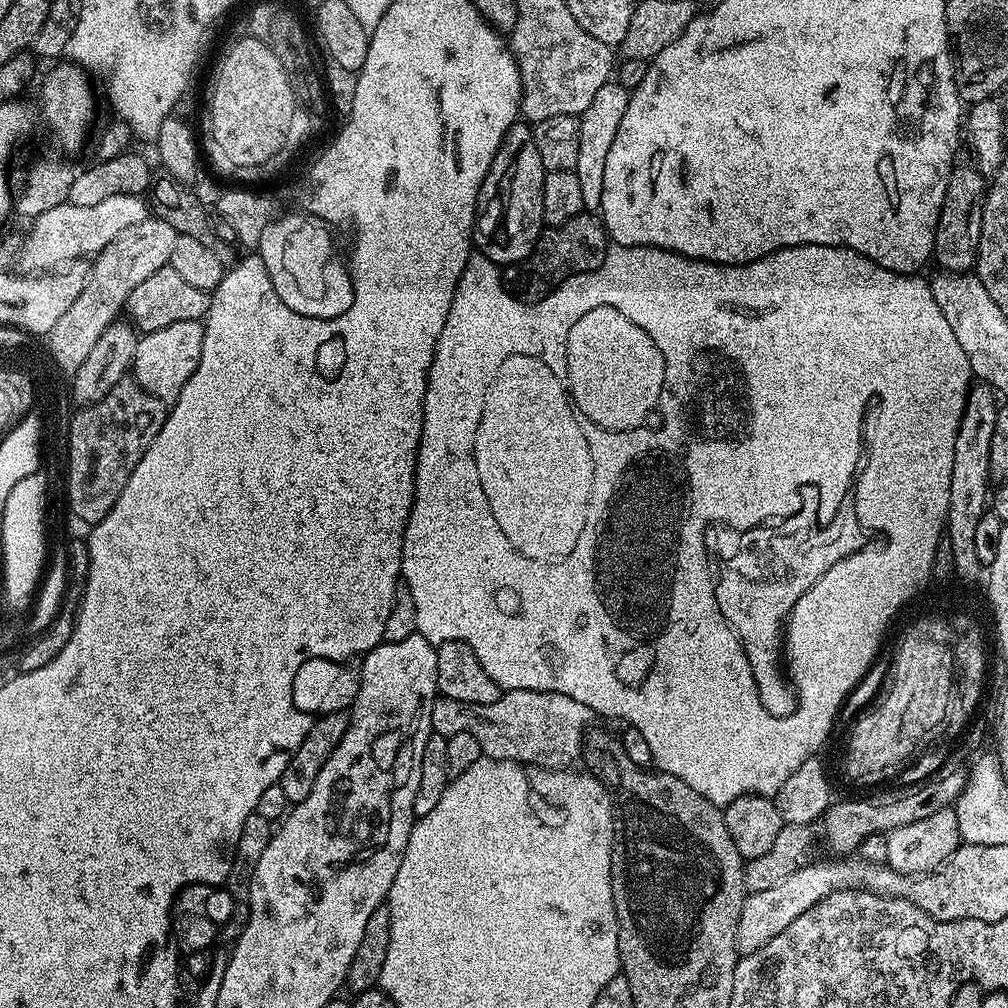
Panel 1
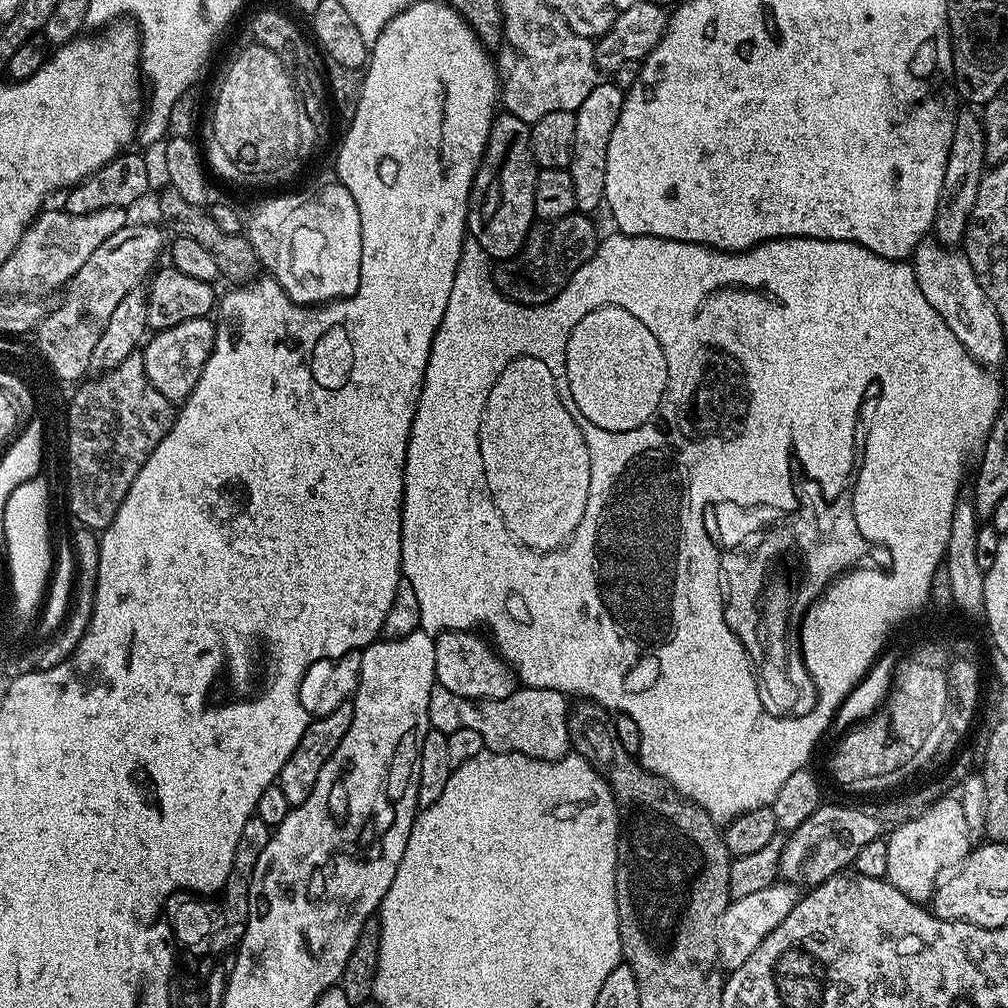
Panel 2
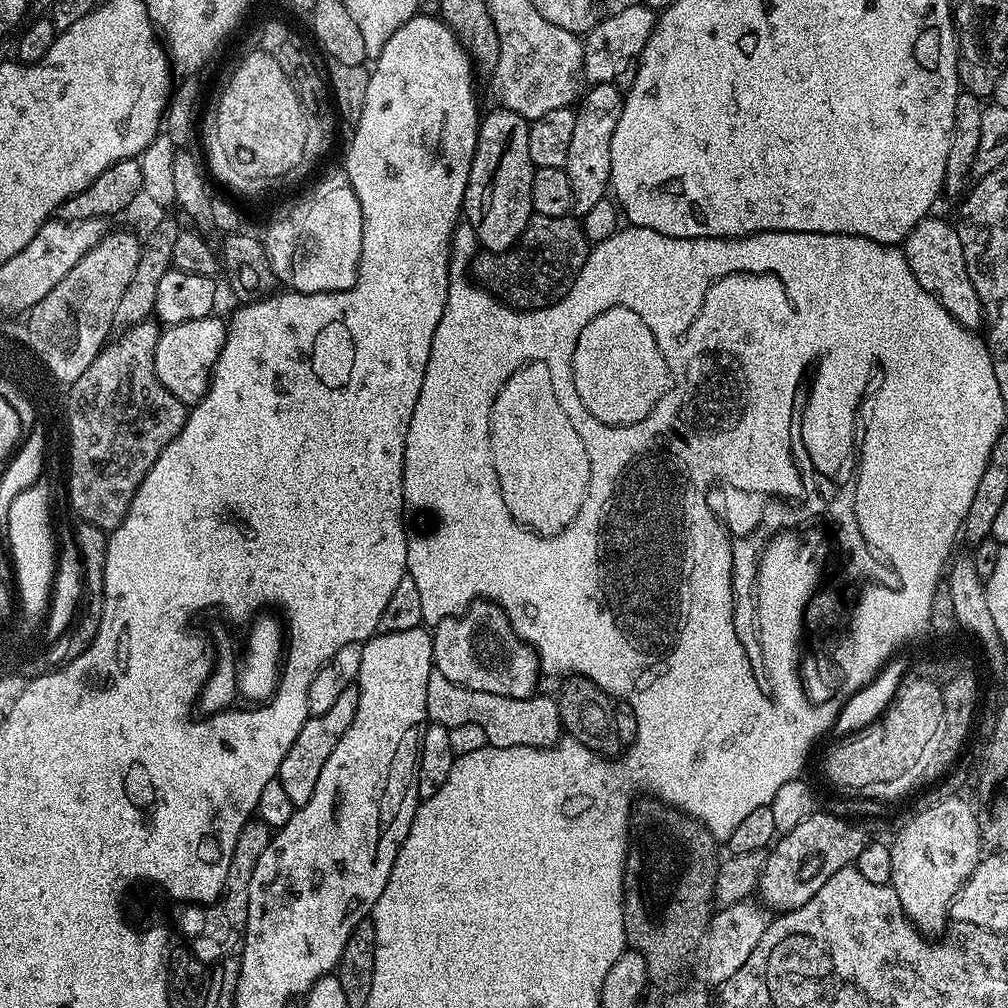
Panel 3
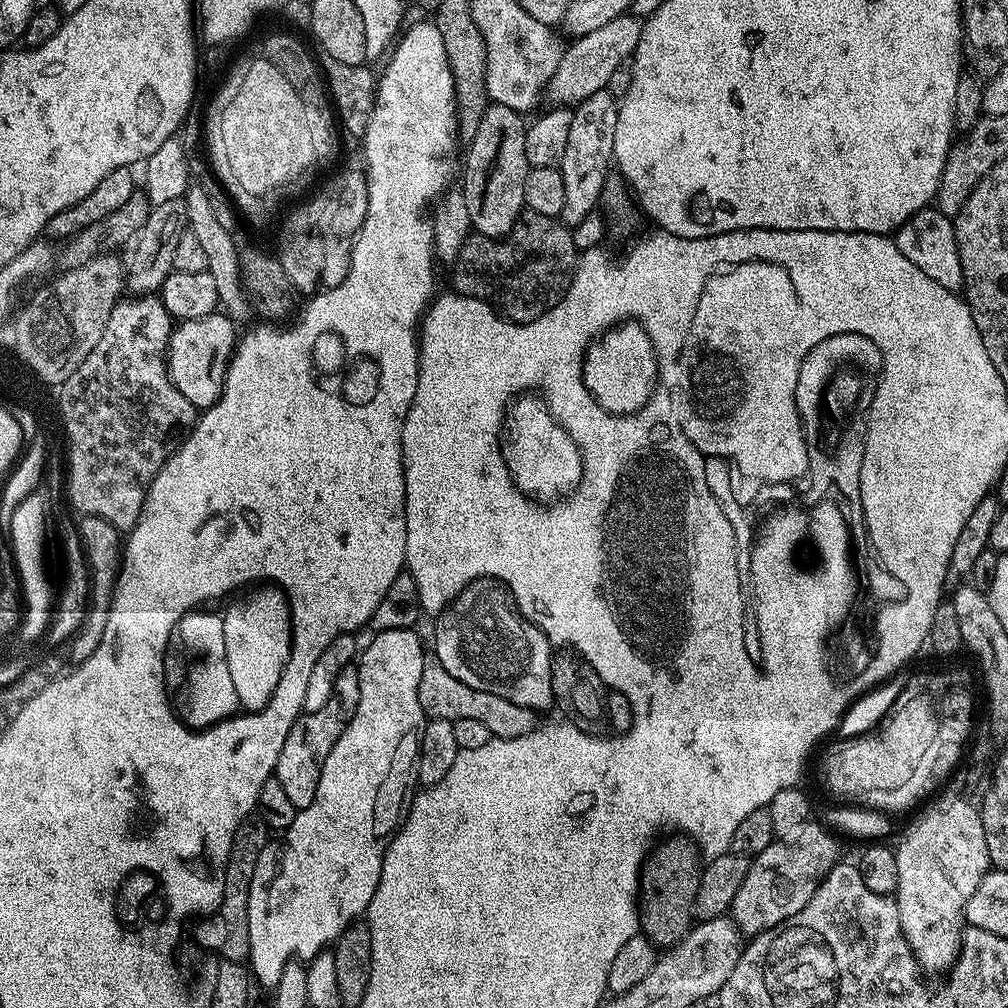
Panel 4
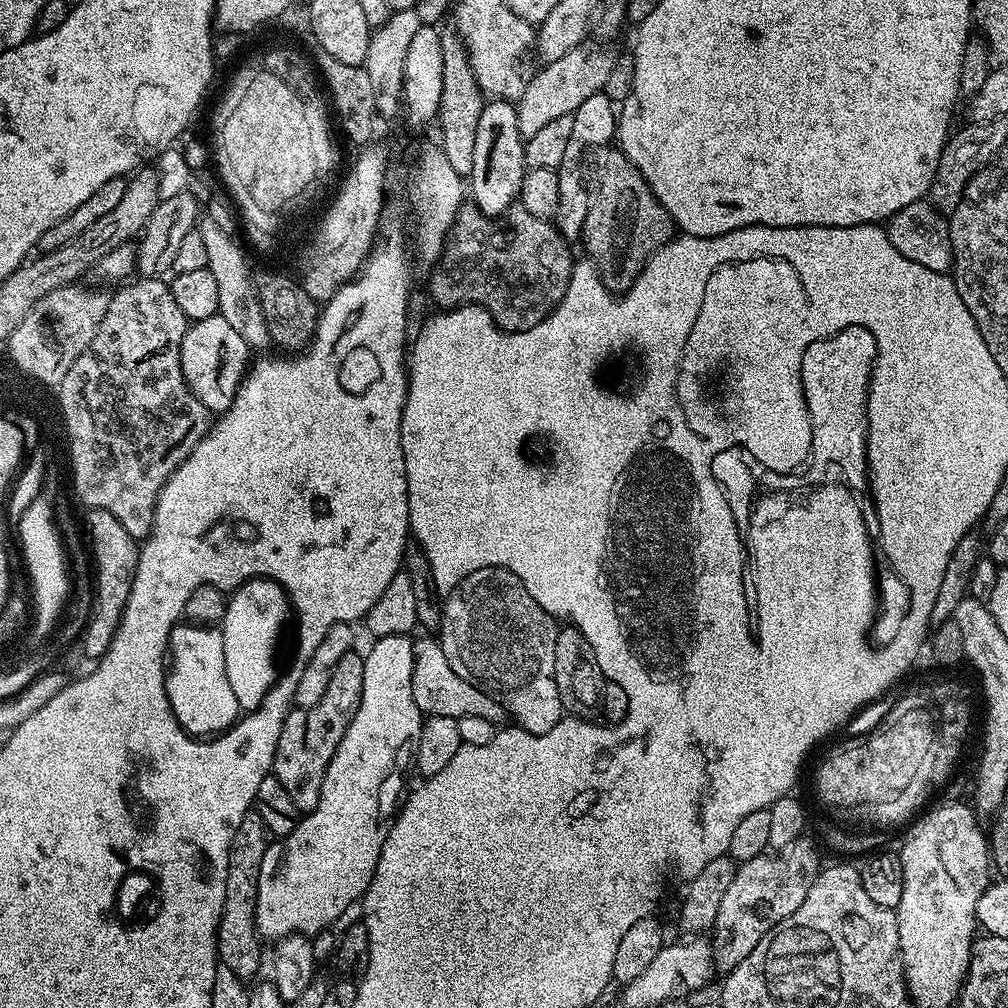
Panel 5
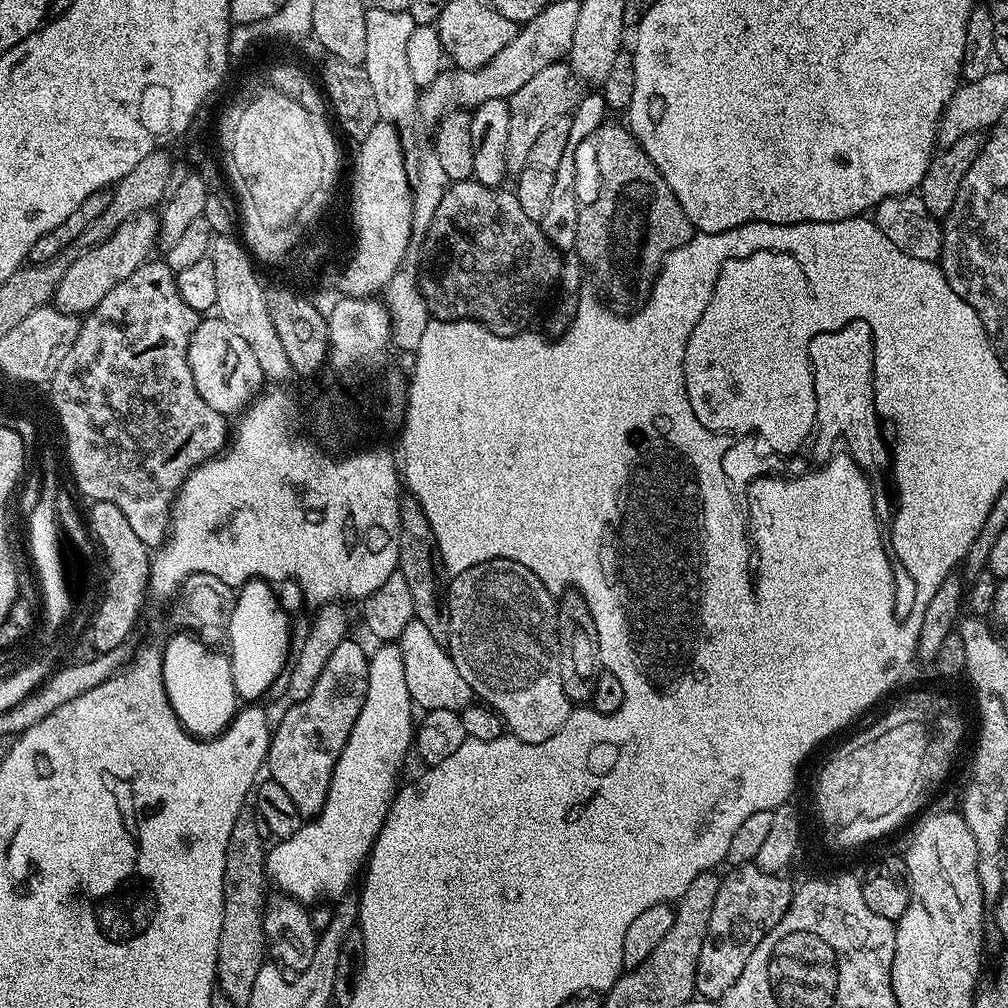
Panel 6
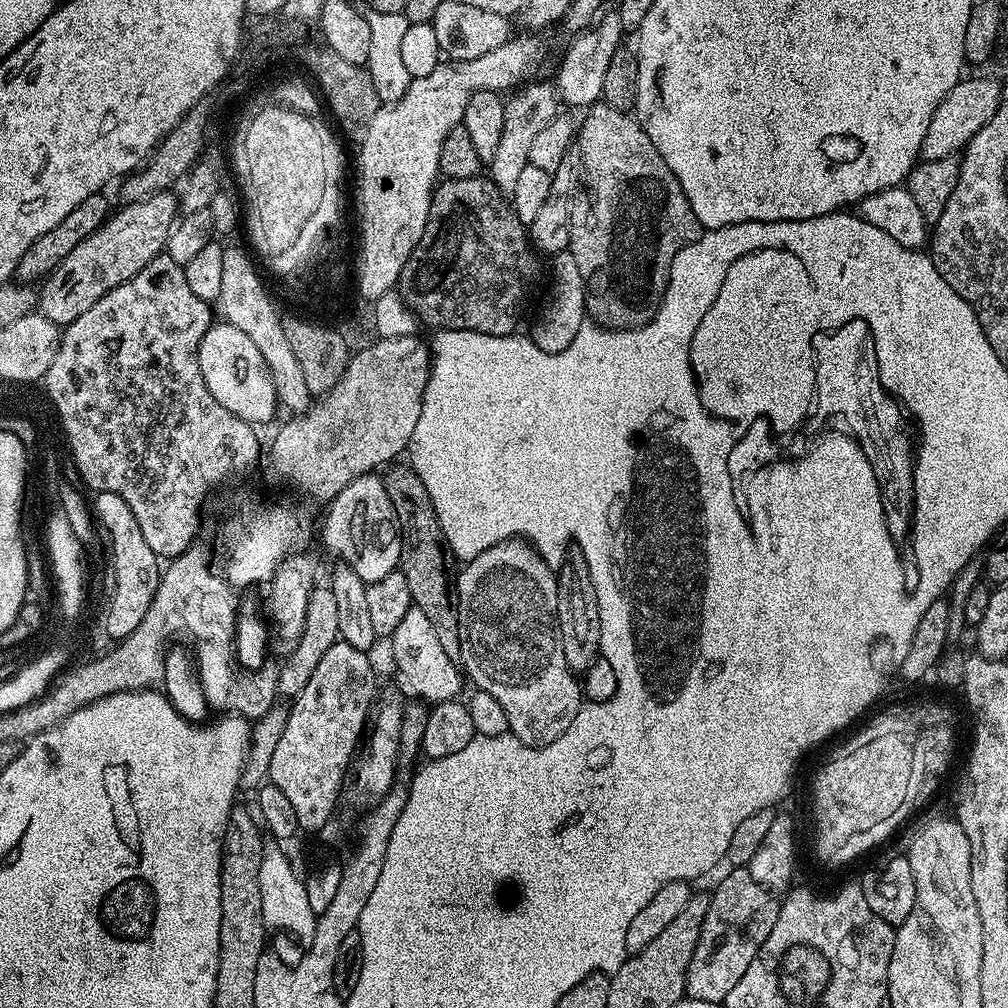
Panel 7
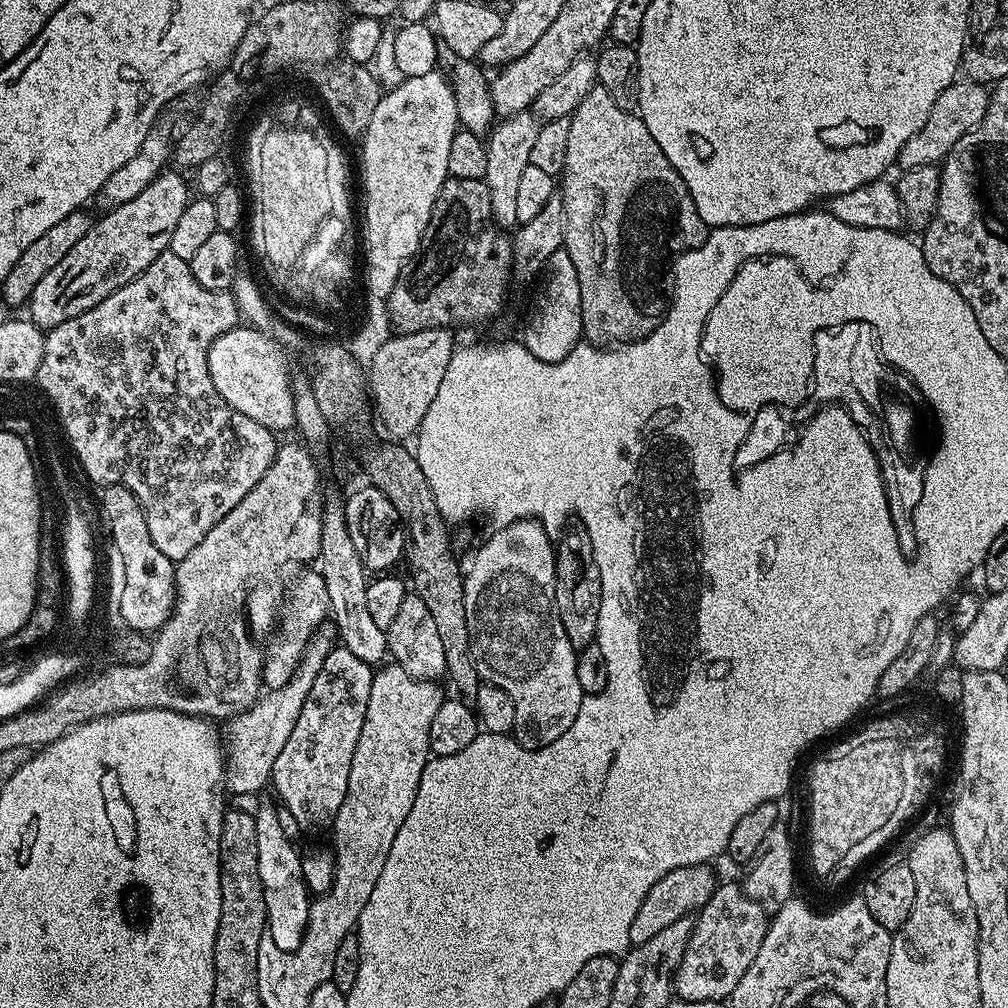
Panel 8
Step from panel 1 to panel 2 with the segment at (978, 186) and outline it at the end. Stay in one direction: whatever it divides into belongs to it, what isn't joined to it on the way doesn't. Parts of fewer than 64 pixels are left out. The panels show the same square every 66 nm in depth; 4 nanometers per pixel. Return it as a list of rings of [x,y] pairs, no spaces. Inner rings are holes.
[[[972,110],[957,111],[954,122],[954,138],[950,142],[950,154],[946,158],[946,174],[942,174],[942,190],[938,194],[938,210],[932,223],[935,239],[945,246],[960,246],[978,198],[978,186],[986,171],[984,159],[984,122]]]

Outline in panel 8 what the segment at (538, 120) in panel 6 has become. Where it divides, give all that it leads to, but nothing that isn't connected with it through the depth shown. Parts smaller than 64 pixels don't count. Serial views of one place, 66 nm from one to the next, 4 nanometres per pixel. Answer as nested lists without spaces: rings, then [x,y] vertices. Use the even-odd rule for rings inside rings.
[[[527,111],[503,117],[492,131],[487,133],[486,174],[483,182],[490,190],[492,216],[501,229],[512,230],[517,227],[518,181],[522,179],[522,173],[529,164],[530,150],[534,147],[534,138],[539,129],[537,117],[531,111]]]

